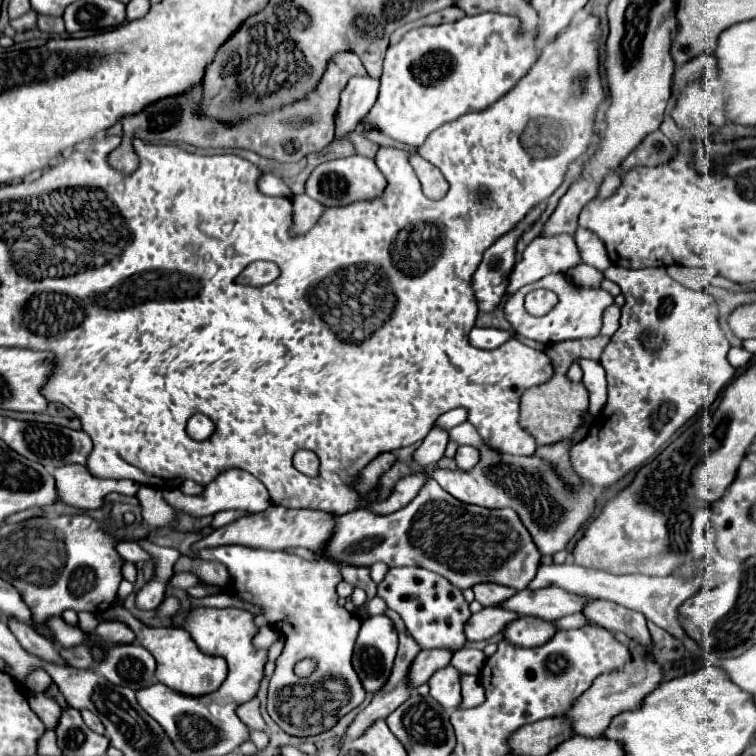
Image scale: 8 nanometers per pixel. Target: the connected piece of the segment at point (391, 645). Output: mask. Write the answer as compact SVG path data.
M374 615L362 621L352 665L366 691L376 693L388 679L396 657L398 635L386 615Z

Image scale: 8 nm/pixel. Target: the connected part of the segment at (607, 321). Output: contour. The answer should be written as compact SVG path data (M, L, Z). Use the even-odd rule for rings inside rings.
M610 305L608 311L604 313L604 325L602 325L602 335L612 337L614 331L618 329L618 319L620 319L620 307L618 305Z

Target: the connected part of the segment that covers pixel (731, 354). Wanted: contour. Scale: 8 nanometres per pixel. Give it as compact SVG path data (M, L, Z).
M732 347L730 351L728 351L728 361L730 361L730 365L732 367L736 367L736 369L740 369L740 367L744 367L748 361L750 361L750 357L752 357L752 353L748 353L746 349L742 349L742 347Z

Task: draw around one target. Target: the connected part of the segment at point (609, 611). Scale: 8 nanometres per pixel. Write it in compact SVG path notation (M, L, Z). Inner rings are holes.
M590 599L584 603L582 613L586 619L594 621L604 629L616 629L626 633L630 639L640 641L642 645L650 643L650 635L646 629L646 617L638 611L630 611L618 603L606 599Z

